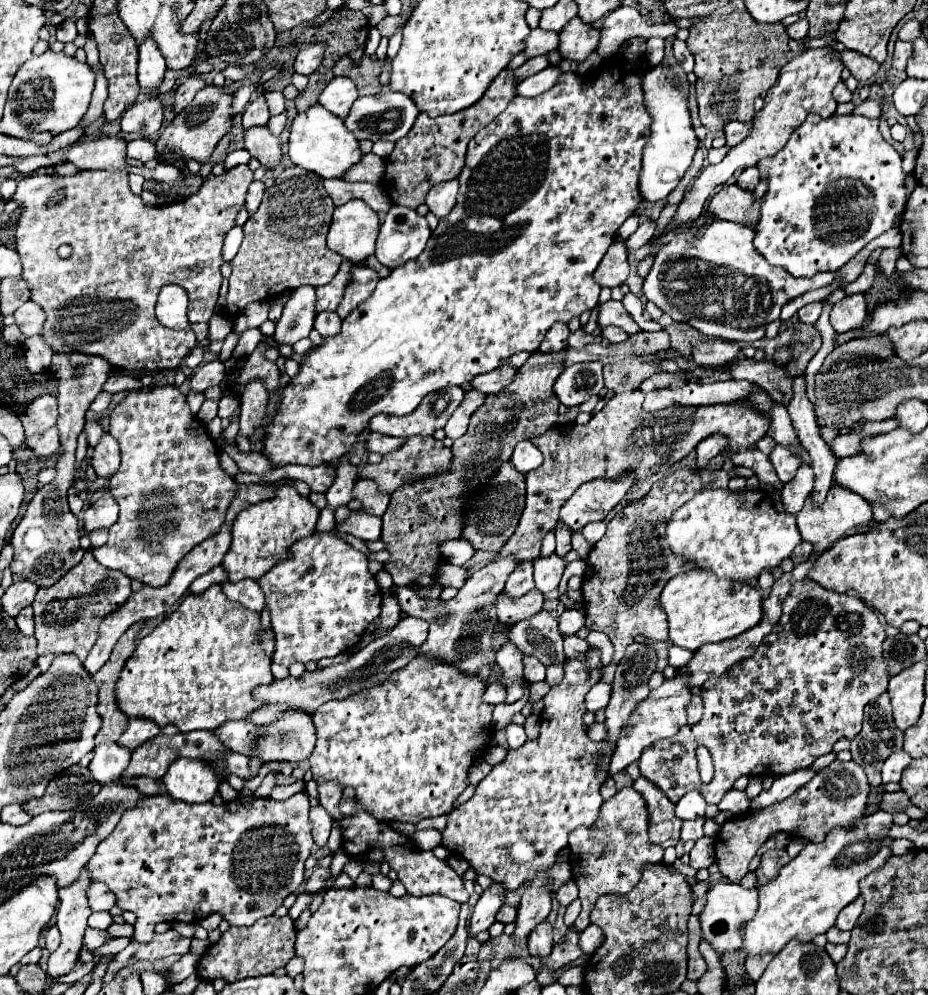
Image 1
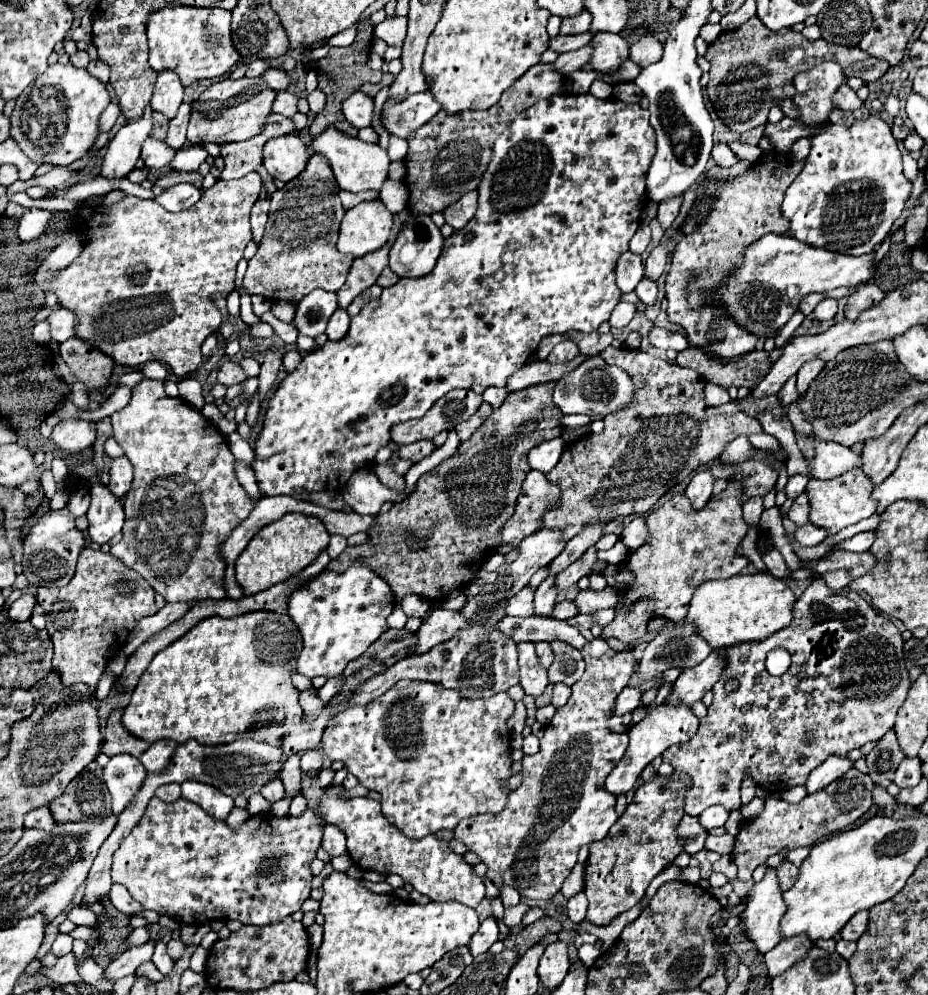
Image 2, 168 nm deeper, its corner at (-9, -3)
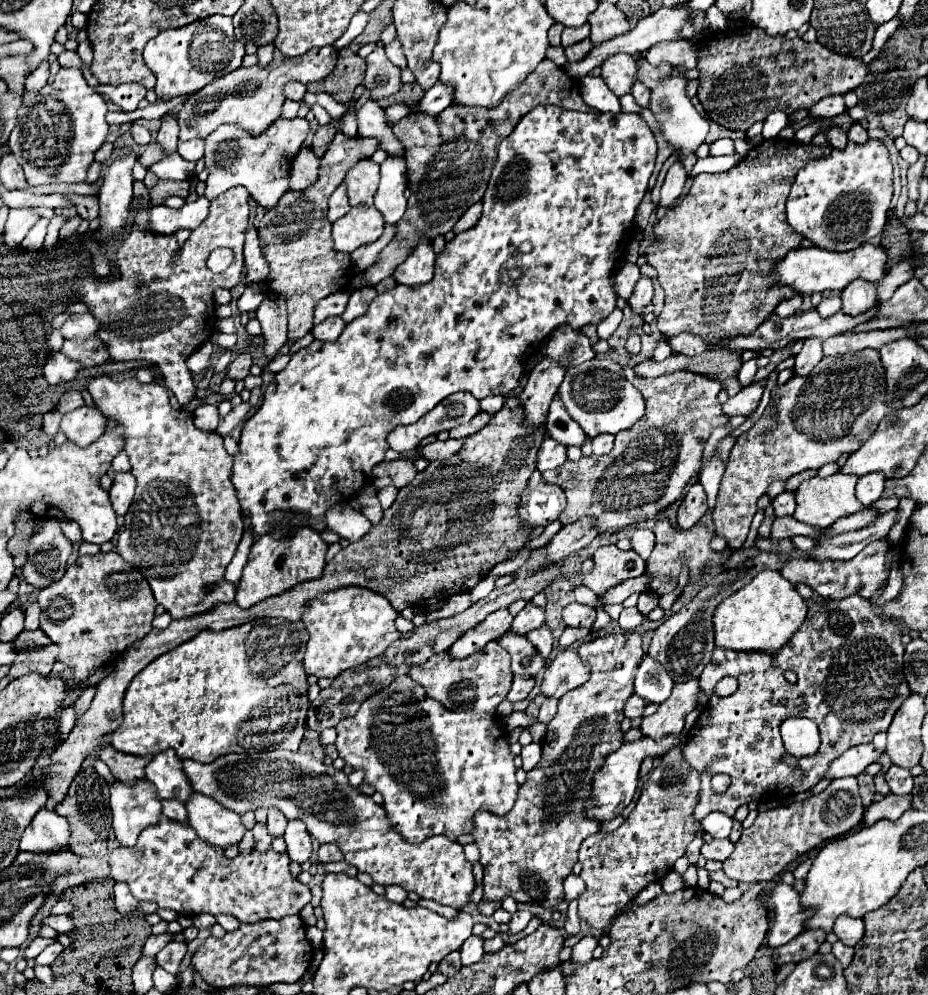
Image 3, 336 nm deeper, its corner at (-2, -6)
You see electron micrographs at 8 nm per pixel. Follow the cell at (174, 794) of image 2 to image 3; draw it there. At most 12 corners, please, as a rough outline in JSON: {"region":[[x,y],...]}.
{"region":[[177,800],[163,804],[163,814],[181,824],[187,822],[187,812]]}

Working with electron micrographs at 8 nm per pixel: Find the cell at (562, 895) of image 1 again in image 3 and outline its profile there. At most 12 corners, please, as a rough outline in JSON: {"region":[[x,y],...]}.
{"region":[[573,900],[567,910],[565,932],[575,936],[581,930],[578,901]]}

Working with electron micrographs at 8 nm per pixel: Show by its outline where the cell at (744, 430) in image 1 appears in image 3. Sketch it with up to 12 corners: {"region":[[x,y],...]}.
{"region":[[641,378],[647,402],[607,456],[543,472],[561,524],[655,520],[729,420],[717,380]]}

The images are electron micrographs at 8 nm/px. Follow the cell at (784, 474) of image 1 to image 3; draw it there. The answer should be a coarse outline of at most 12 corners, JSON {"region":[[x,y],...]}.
{"region":[[781,492],[773,500],[777,516],[795,512],[793,492]]}

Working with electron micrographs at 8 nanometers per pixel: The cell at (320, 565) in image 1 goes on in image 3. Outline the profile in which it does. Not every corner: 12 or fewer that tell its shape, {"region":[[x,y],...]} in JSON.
{"region":[[367,588],[321,594],[301,618],[305,672],[337,678],[401,638]]}

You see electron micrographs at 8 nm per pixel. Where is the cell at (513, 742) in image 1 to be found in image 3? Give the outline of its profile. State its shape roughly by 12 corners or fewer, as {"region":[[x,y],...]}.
{"region":[[541,744],[523,746],[523,770],[537,768],[541,762]]}

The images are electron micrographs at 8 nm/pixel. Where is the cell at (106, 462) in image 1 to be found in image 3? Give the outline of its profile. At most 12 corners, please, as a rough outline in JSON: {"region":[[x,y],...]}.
{"region":[[115,474],[109,490],[119,518],[133,502],[133,474]]}

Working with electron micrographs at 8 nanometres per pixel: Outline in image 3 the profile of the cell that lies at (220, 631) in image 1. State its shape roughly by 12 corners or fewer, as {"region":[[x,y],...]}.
{"region":[[259,618],[153,660],[117,752],[213,762],[299,750],[301,620]]}

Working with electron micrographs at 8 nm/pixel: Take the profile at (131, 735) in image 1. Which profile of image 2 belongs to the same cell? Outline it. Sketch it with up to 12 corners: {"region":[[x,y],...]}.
{"region":[[156,741],[140,755],[146,771],[168,765],[176,741]]}

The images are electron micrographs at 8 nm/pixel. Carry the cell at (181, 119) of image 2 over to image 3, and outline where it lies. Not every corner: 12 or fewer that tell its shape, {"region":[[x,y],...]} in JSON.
{"region":[[151,144],[139,156],[143,168],[153,166],[163,158],[161,146]]}

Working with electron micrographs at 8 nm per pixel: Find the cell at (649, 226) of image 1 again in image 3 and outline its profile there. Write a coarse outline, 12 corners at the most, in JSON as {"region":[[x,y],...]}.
{"region":[[673,164],[661,188],[659,204],[673,206],[687,180],[683,164]]}

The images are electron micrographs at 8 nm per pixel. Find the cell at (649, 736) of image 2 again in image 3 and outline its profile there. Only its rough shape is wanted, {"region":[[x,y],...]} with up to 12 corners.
{"region":[[681,736],[641,738],[613,752],[593,776],[585,816],[609,822],[631,804],[645,756]]}

